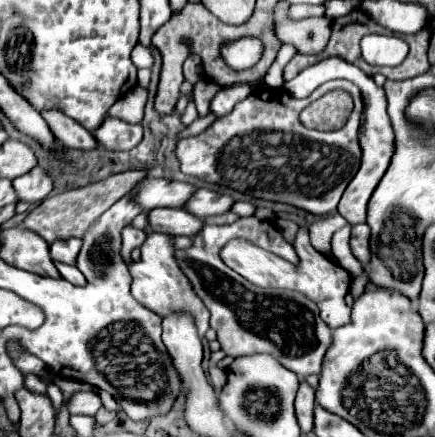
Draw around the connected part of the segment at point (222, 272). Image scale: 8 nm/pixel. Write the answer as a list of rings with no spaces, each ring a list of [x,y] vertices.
[[[255,216],[239,218],[237,222],[223,226],[205,224],[195,236],[191,236],[191,246],[185,252],[175,252],[179,268],[191,280],[195,294],[199,294],[199,298],[211,312],[211,328],[217,332],[221,350],[231,358],[267,352],[299,378],[319,374],[321,360],[331,344],[331,332],[329,326],[321,320],[317,304],[299,292],[259,290],[251,282],[243,280],[243,276],[237,276],[237,272],[231,270],[219,256],[221,248],[233,238],[249,240],[259,248],[297,262],[293,246],[283,240],[279,228],[275,228],[267,220],[257,220]]]

